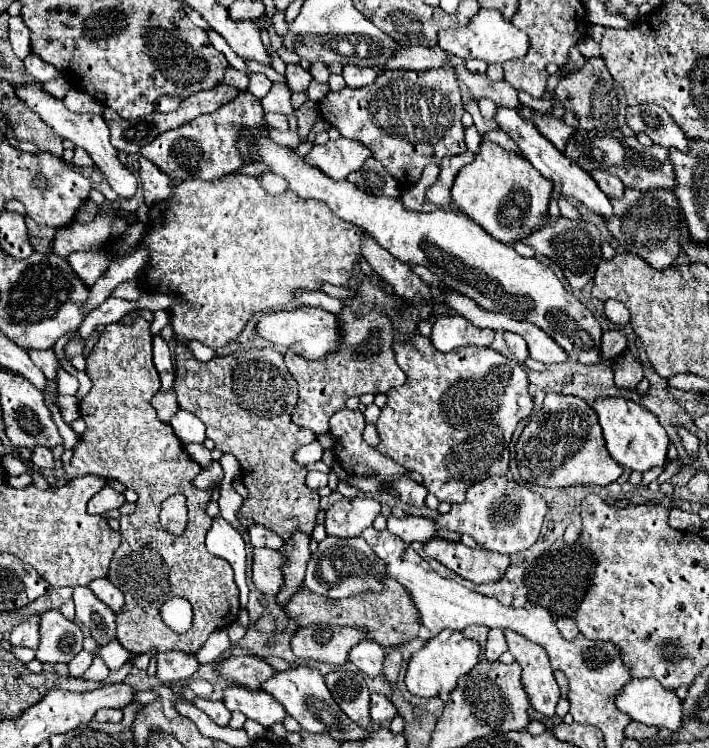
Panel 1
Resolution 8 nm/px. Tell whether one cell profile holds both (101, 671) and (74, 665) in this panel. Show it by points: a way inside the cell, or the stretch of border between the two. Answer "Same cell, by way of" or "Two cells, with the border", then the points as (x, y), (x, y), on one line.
Two cells, with the border (83, 677), (83, 674), (89, 669), (89, 666), (91, 666), (91, 664), (93, 663), (94, 657)

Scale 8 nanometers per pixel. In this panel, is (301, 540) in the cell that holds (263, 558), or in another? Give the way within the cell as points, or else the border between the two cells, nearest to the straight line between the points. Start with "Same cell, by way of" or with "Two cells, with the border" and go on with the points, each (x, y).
Two cells, with the border (275, 597), (283, 583), (281, 568), (282, 563), (284, 563), (284, 556), (278, 553), (278, 551)

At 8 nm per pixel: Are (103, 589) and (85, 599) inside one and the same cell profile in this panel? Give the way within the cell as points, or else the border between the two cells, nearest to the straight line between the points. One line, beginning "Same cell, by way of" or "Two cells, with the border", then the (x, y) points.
Two cells, with the border (89, 587), (91, 592), (103, 604), (109, 606), (116, 615)

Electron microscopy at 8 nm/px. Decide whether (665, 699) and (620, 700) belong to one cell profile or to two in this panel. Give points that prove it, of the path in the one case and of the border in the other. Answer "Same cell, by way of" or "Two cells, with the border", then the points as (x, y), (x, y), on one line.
Same cell, by way of (643, 698)

